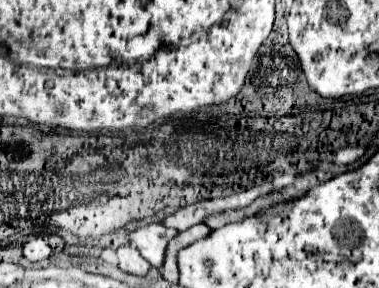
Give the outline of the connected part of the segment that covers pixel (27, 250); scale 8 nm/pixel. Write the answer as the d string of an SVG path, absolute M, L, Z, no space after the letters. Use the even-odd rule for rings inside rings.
M35 237L35 239L29 239L29 241L23 245L23 255L25 255L25 259L29 259L29 261L33 261L33 263L39 263L39 261L49 259L51 247L47 245L45 239Z

